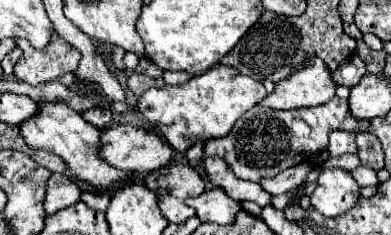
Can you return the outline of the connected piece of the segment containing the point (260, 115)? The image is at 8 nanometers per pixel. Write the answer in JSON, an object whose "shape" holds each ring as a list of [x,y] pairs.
{"shape":[[[339,97],[319,107],[295,109],[295,111],[273,111],[255,105],[245,115],[239,117],[239,121],[233,125],[229,135],[207,141],[205,155],[221,157],[239,179],[249,179],[259,183],[261,179],[275,177],[277,173],[301,163],[303,159],[317,157],[317,153],[329,145],[331,131],[343,129],[351,133],[361,133],[367,131],[367,127],[369,121],[353,119],[347,113],[347,101]]]}

